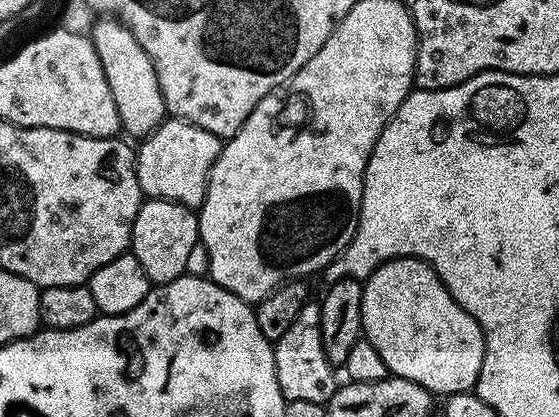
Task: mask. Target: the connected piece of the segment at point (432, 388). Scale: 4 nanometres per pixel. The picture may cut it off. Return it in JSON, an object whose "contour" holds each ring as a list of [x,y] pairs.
{"contour":[[[397,257],[394,261],[383,263],[365,278],[361,327],[364,340],[379,351],[379,359],[383,359],[392,376],[422,385],[433,395],[464,393],[476,386],[485,354],[481,325],[451,296],[435,270],[418,257]]]}

